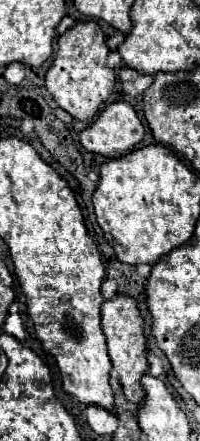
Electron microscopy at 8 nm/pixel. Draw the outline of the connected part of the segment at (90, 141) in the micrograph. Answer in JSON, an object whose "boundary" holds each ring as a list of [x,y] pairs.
{"boundary":[[[128,102],[106,106],[100,116],[82,130],[80,144],[94,154],[106,158],[124,156],[134,144],[142,142],[144,124]]]}

